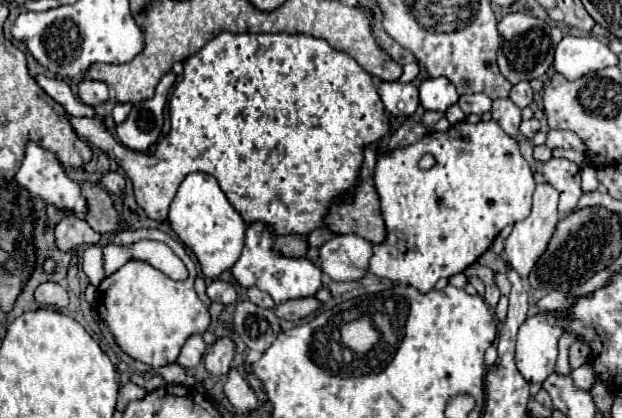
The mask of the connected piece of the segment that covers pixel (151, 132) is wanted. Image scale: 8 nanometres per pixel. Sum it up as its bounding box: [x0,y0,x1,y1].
[105,72,175,152]

